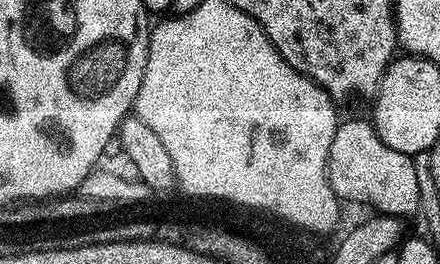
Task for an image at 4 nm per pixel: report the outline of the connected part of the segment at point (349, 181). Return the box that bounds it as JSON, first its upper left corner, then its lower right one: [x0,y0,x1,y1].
[328,119,419,218]

